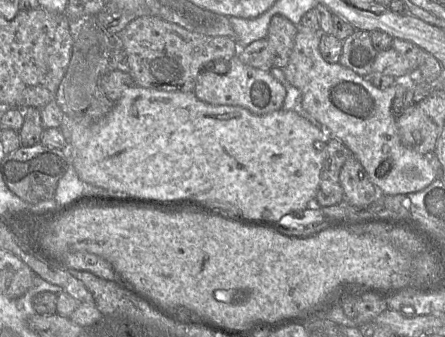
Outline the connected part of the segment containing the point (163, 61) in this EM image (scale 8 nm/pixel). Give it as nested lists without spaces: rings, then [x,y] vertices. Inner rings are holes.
[[[160,16],[137,17],[116,36],[122,42],[129,73],[135,85],[161,91],[194,92],[197,76],[207,64],[219,59],[229,62],[239,52],[239,47],[234,39],[227,36],[207,36],[194,33]]]

